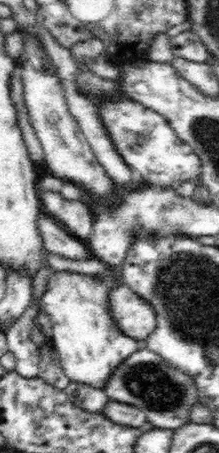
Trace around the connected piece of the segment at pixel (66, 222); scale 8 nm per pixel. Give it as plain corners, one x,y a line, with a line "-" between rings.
40,191
42,210
57,221
70,235
85,241
92,230
93,216
83,200
67,200
60,193

